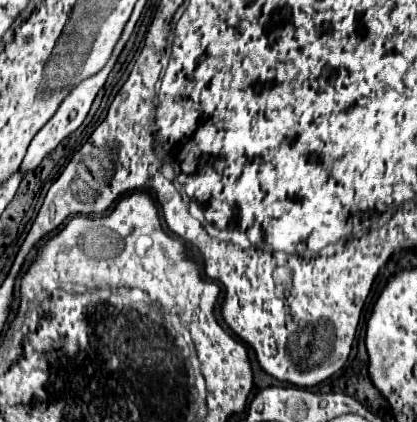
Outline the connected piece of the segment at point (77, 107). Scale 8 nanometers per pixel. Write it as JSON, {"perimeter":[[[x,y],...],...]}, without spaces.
{"perimeter":[[[119,43],[117,45],[117,49],[113,51],[113,57],[111,57],[111,61],[99,71],[99,73],[95,73],[95,75],[91,75],[91,77],[87,77],[87,79],[83,79],[79,85],[75,85],[71,91],[69,91],[69,95],[63,99],[63,103],[59,105],[59,109],[57,109],[57,113],[45,123],[45,127],[33,137],[33,141],[31,141],[31,145],[29,145],[29,149],[27,149],[27,155],[25,155],[25,159],[23,159],[23,163],[21,163],[21,167],[23,167],[23,171],[27,173],[27,171],[31,171],[31,169],[35,169],[39,163],[41,163],[41,159],[47,155],[47,153],[51,153],[67,135],[71,135],[83,121],[85,121],[85,117],[87,117],[87,113],[89,113],[89,107],[91,107],[91,103],[93,103],[93,99],[95,99],[95,95],[99,93],[99,89],[103,87],[103,83],[107,81],[107,75],[109,75],[109,71],[111,71],[111,67],[113,67],[113,63],[115,63],[115,59],[117,59],[117,55],[119,55],[119,47],[121,47],[123,43]]]}

